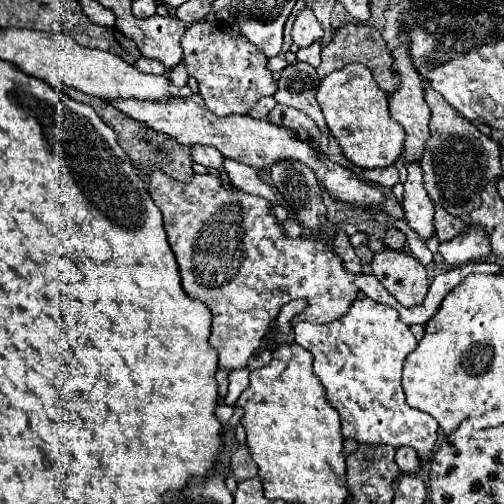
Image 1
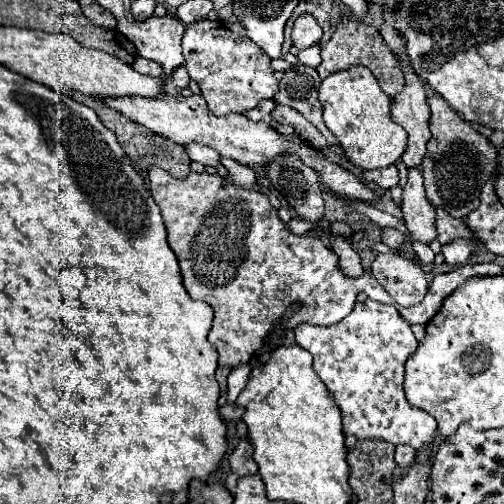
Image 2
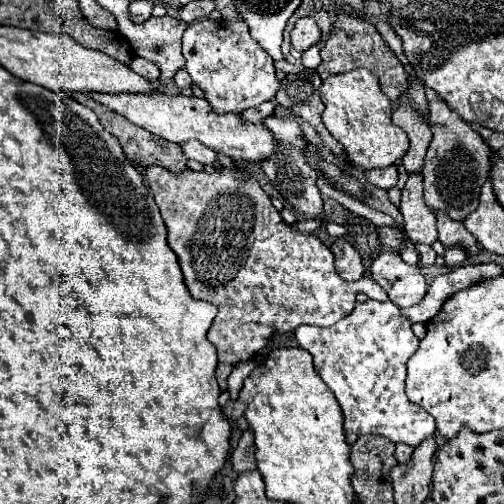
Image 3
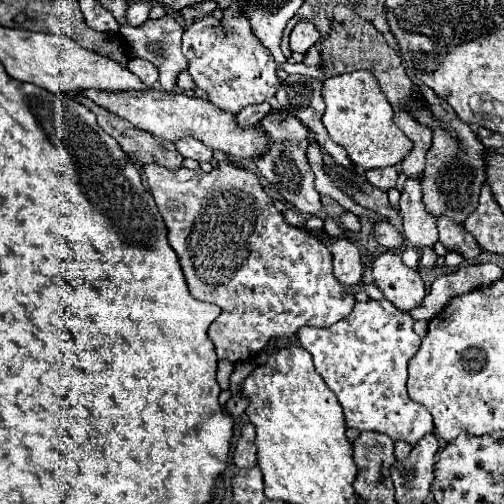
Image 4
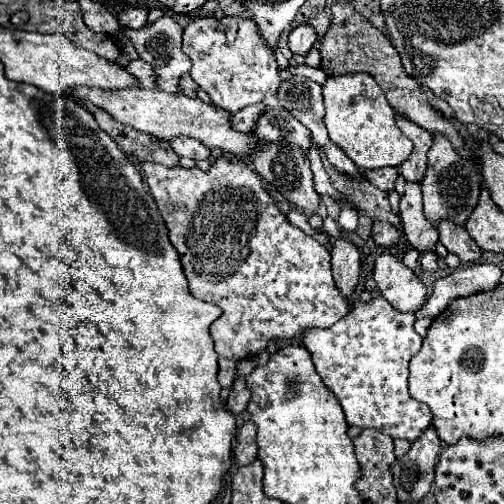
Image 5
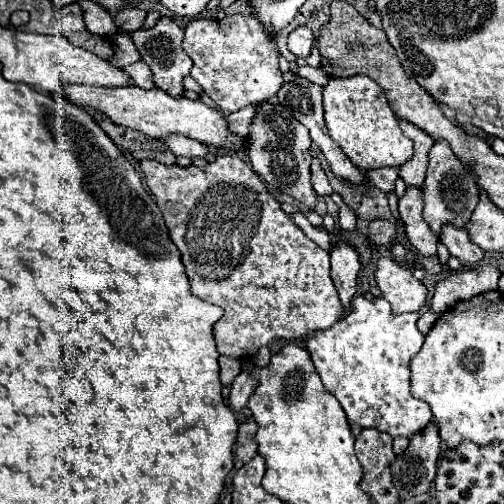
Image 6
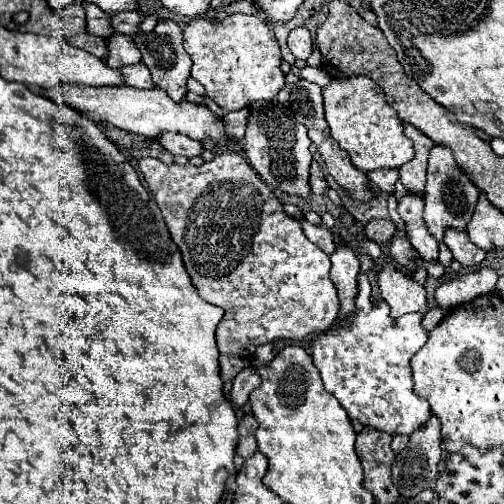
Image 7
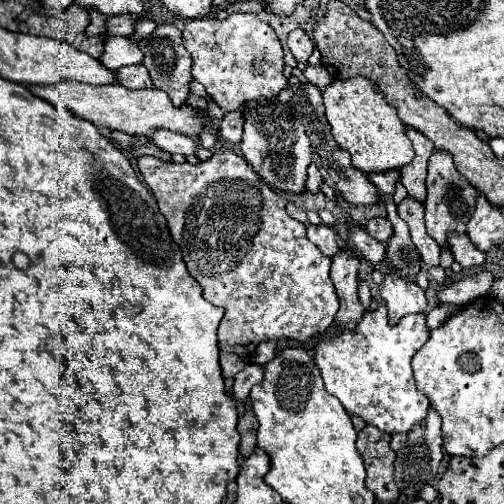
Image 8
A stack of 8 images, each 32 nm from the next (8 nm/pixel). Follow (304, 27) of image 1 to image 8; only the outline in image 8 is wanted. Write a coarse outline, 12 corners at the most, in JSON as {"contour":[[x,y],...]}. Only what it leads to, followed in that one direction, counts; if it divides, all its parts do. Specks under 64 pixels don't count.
{"contour":[[296,28],[288,34],[288,48],[298,62],[314,50],[308,32]]}

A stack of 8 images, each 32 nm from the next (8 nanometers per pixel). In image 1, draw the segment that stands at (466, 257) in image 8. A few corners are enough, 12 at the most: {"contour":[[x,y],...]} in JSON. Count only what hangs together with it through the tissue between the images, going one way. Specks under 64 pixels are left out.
{"contour":[[440,204],[434,212],[434,228],[440,242],[450,240],[464,222],[448,214]]}

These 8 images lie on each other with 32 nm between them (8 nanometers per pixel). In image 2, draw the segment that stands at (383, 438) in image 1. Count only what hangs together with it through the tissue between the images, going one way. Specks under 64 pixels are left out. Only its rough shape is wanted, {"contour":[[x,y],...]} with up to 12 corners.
{"contour":[[368,298],[296,344],[342,412],[346,436],[434,442],[402,390],[418,340]]}

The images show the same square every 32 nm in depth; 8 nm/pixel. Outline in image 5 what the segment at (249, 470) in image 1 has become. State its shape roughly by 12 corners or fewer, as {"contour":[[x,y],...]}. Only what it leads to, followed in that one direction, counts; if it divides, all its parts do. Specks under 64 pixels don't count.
{"contour":[[244,422],[234,448],[234,462],[256,460],[256,426]]}

